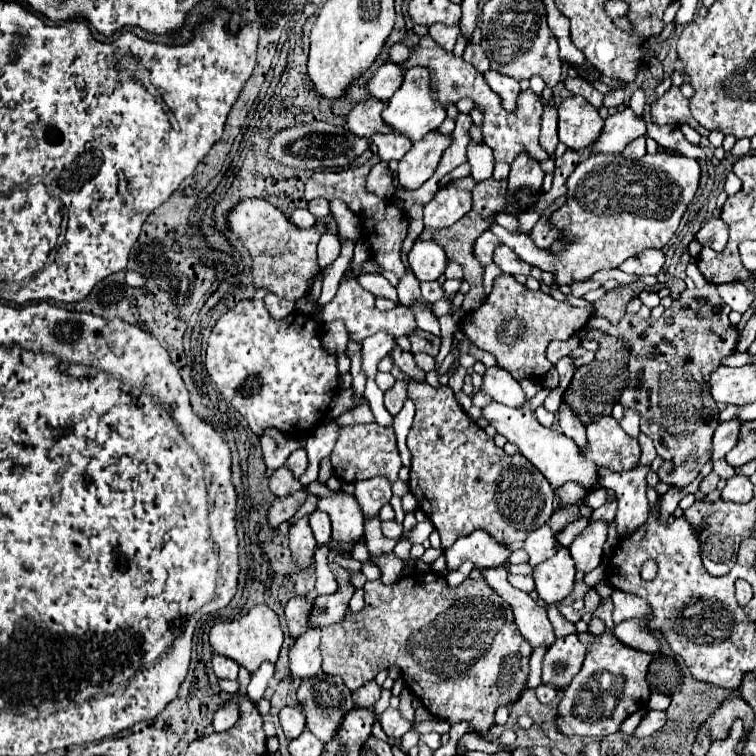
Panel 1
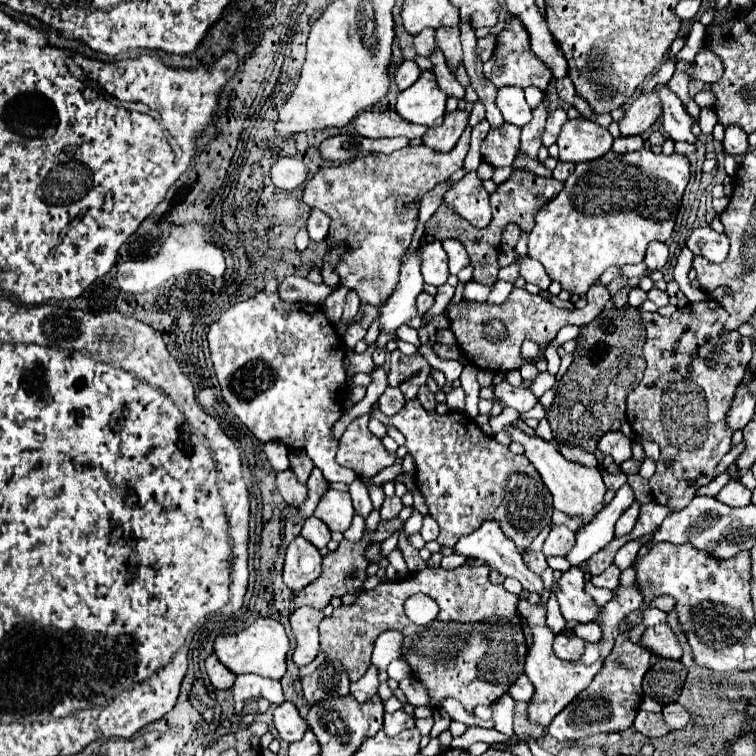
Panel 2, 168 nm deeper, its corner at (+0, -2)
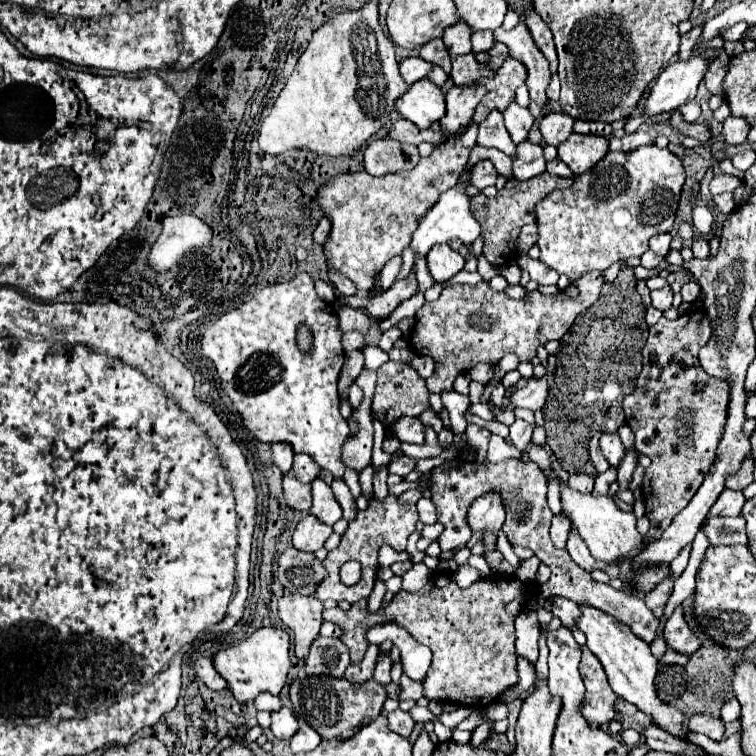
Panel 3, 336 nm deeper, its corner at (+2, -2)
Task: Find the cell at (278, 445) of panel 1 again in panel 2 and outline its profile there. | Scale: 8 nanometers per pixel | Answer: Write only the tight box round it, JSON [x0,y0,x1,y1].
[265,442,289,470]

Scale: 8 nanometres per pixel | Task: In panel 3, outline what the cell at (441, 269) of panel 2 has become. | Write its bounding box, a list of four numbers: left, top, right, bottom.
[427,244,463,282]

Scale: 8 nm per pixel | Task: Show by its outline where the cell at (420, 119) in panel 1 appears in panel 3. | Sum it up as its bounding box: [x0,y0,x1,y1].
[395,80,445,128]

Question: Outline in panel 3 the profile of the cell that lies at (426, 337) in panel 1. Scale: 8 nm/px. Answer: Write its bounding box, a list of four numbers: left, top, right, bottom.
[373,362,429,430]

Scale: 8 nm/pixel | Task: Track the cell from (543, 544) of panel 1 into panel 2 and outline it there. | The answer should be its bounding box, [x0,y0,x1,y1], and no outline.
[543,526,575,556]

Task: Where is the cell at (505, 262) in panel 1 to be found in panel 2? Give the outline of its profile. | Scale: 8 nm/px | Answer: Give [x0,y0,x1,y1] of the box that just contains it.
[517,256,551,290]

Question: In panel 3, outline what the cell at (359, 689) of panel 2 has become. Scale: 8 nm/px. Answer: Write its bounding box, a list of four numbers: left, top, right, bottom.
[345,644,379,684]

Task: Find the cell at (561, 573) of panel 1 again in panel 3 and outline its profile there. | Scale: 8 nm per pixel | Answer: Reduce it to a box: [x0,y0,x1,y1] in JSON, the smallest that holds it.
[575,604,685,738]

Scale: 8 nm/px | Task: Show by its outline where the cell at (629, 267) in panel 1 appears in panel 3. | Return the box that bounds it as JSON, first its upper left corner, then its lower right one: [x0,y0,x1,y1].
[649,234,671,256]

